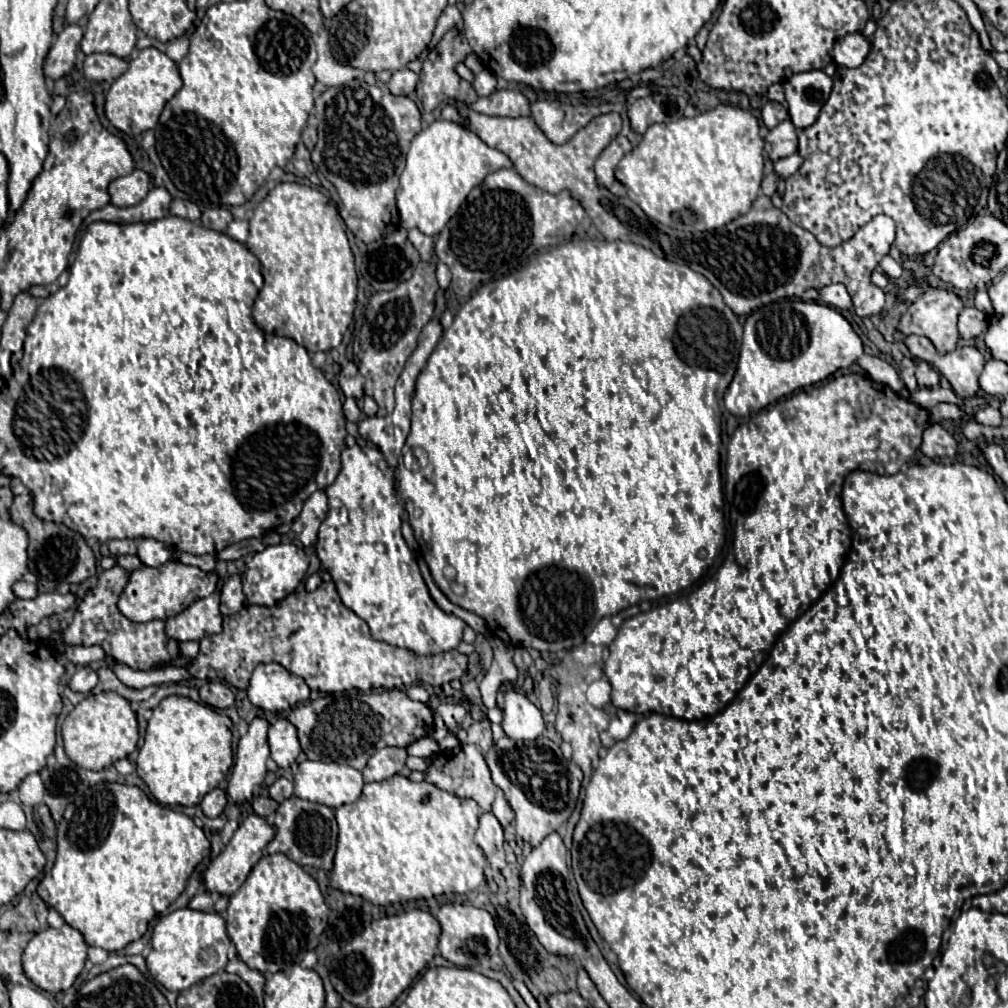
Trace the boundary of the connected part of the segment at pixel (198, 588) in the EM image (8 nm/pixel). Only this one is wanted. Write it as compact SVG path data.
M168 562L160 568L140 568L134 570L128 578L128 584L118 600L118 610L130 618L132 622L150 622L150 620L166 620L182 610L186 610L198 598L204 598L216 590L218 576L216 572L202 572L196 566L186 566L182 562Z

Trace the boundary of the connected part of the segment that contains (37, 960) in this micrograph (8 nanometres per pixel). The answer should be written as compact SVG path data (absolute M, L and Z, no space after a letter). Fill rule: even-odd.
M64 924L62 928L46 928L42 932L36 932L34 938L28 942L24 954L22 954L22 968L24 968L24 974L26 978L38 986L40 990L46 990L46 992L62 992L62 990L68 990L74 980L78 978L78 974L82 972L84 968L84 962L86 962L86 942L82 938L82 934Z

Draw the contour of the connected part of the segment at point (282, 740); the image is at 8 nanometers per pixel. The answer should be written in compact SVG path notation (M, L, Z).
M284 718L276 720L270 726L268 742L270 742L272 760L280 768L288 768L300 754L300 742L298 742L298 736L296 736L296 728Z

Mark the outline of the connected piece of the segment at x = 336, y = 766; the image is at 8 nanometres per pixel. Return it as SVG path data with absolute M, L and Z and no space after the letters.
M304 760L294 774L296 796L330 808L356 802L362 794L362 786L364 780L360 770L340 762Z

